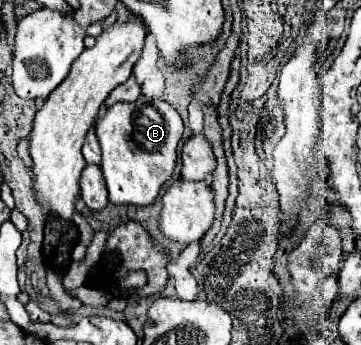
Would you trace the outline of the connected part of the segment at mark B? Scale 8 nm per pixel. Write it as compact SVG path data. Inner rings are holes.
M141 97L141 101L133 103L115 103L105 111L105 115L95 123L97 139L103 149L101 157L101 171L107 181L109 189L109 201L113 205L151 205L155 197L159 195L161 185L171 177L177 161L177 145L183 137L183 121L177 109L173 109L167 101L149 101L147 97Z

